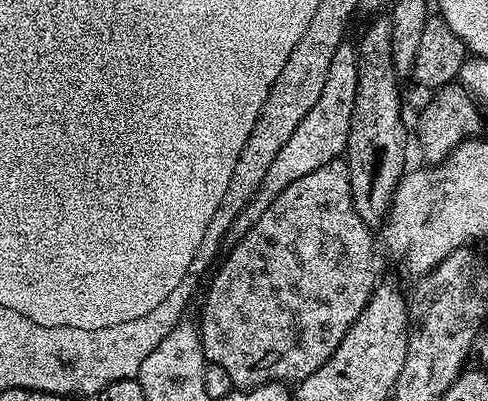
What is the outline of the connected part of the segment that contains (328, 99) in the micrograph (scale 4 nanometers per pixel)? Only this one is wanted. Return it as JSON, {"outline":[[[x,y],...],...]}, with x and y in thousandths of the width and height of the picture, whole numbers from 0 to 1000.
{"outline":[[[701,107],[678,145],[678,167],[670,177],[670,207],[662,207],[662,237],[654,237],[654,257],[645,257],[645,267],[637,267],[637,277],[629,277],[629,287],[621,287],[613,317],[605,317],[605,337],[596,337],[596,347],[588,347],[588,357],[580,357],[580,367],[572,374],[572,387],[564,387],[555,416],[547,416],[547,436],[539,441],[539,456],[531,456],[531,466],[518,494],[506,506],[506,516],[498,516],[498,526],[490,526],[490,536],[465,564],[467,579],[477,579],[480,594],[496,591],[506,576],[514,576],[514,566],[523,566],[523,556],[531,556],[531,546],[539,546],[539,526],[547,526],[547,516],[555,516],[555,506],[564,506],[564,496],[572,496],[572,486],[580,486],[580,476],[588,466],[596,466],[596,456],[605,456],[605,446],[621,446],[621,436],[637,436],[637,426],[654,426],[654,416],[693,399],[713,374],[730,224],[732,127],[721,110]]]}

